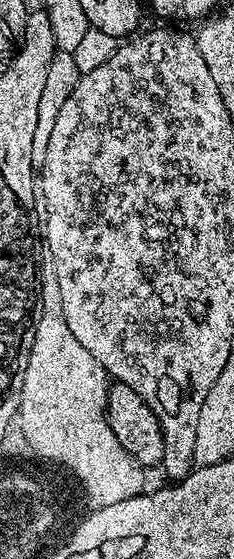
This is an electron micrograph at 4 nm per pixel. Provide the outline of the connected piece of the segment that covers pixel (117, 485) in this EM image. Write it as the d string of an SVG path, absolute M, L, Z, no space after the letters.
M44 268L40 271L40 315L36 318L36 329L34 330L34 346L30 350L30 358L26 362L26 378L22 382L22 398L20 399L20 411L18 413L18 428L28 434L28 440L35 445L39 452L45 456L55 457L61 469L69 468L80 480L84 488L84 496L89 500L92 508L102 506L114 506L114 502L126 502L126 498L134 498L145 491L144 472L145 469L138 461L132 459L132 455L124 450L122 444L118 442L113 430L110 429L108 422L108 390L110 387L110 377L104 367L97 362L88 350L83 349L74 334L70 334L70 326L66 326L66 318L62 314L62 294L58 294L58 274L51 268Z

